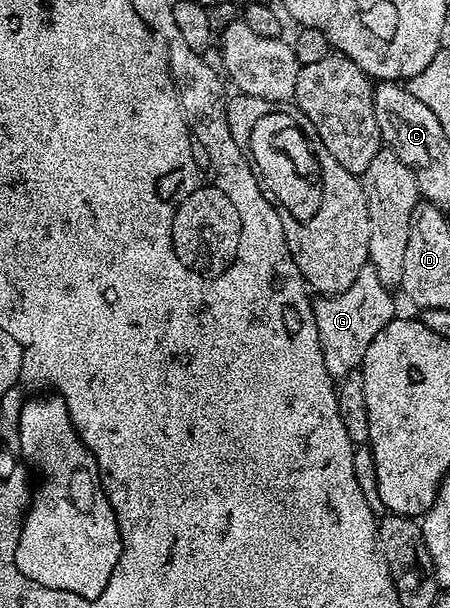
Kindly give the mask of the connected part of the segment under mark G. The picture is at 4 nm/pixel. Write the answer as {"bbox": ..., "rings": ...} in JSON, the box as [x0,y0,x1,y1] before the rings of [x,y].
{"bbox":[314,263,396,379],"rings":[[[370,263],[357,271],[357,279],[345,291],[334,295],[319,295],[314,298],[317,335],[321,343],[321,355],[325,355],[325,367],[332,379],[342,379],[362,366],[365,351],[373,343],[381,327],[396,320],[395,301],[392,292],[377,279]]]}

